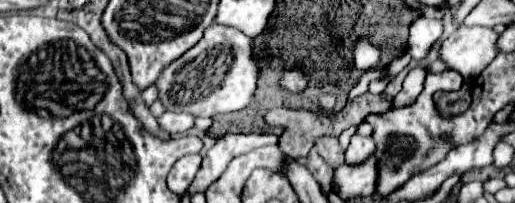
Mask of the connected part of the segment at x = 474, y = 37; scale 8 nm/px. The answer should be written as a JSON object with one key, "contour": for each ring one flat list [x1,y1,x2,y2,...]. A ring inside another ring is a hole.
{"contour":[[460,26,448,40,442,42,440,56,472,82,496,56,498,56,498,34,484,26]]}

